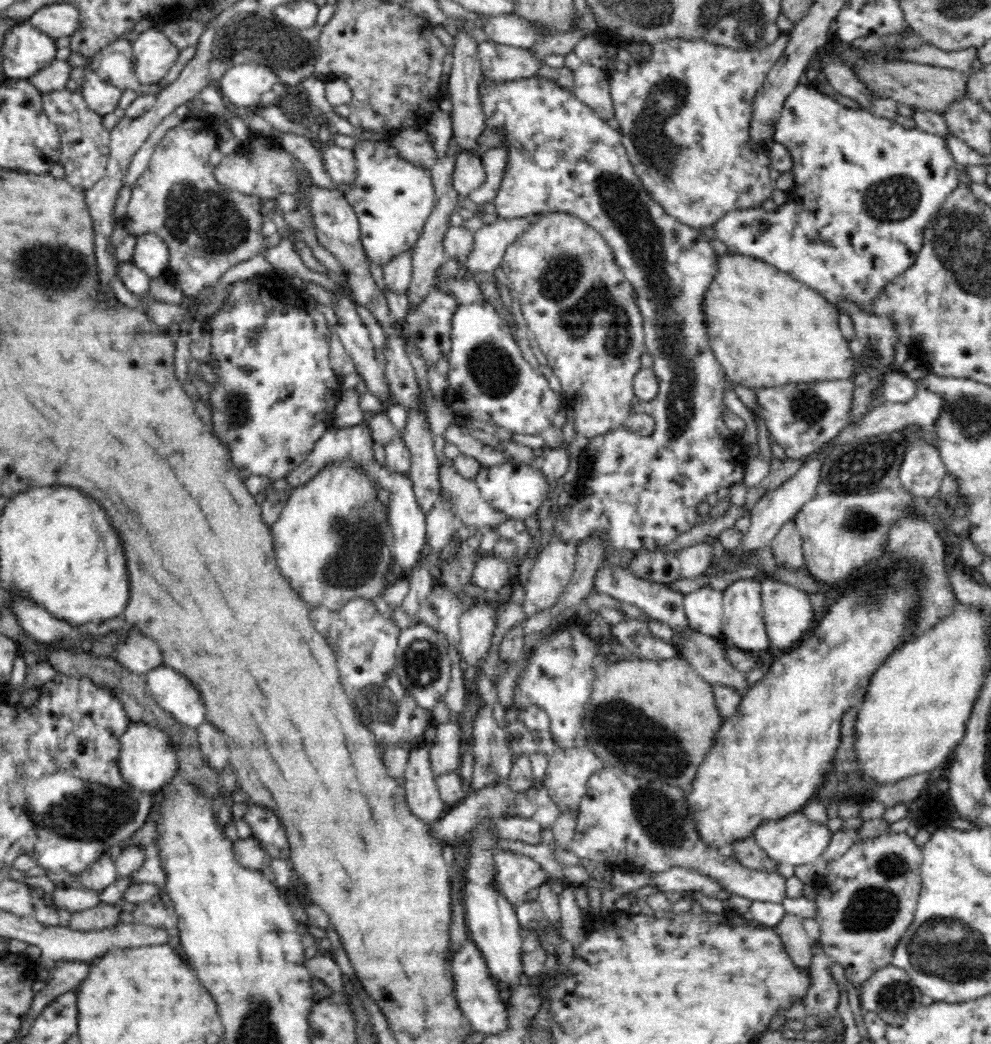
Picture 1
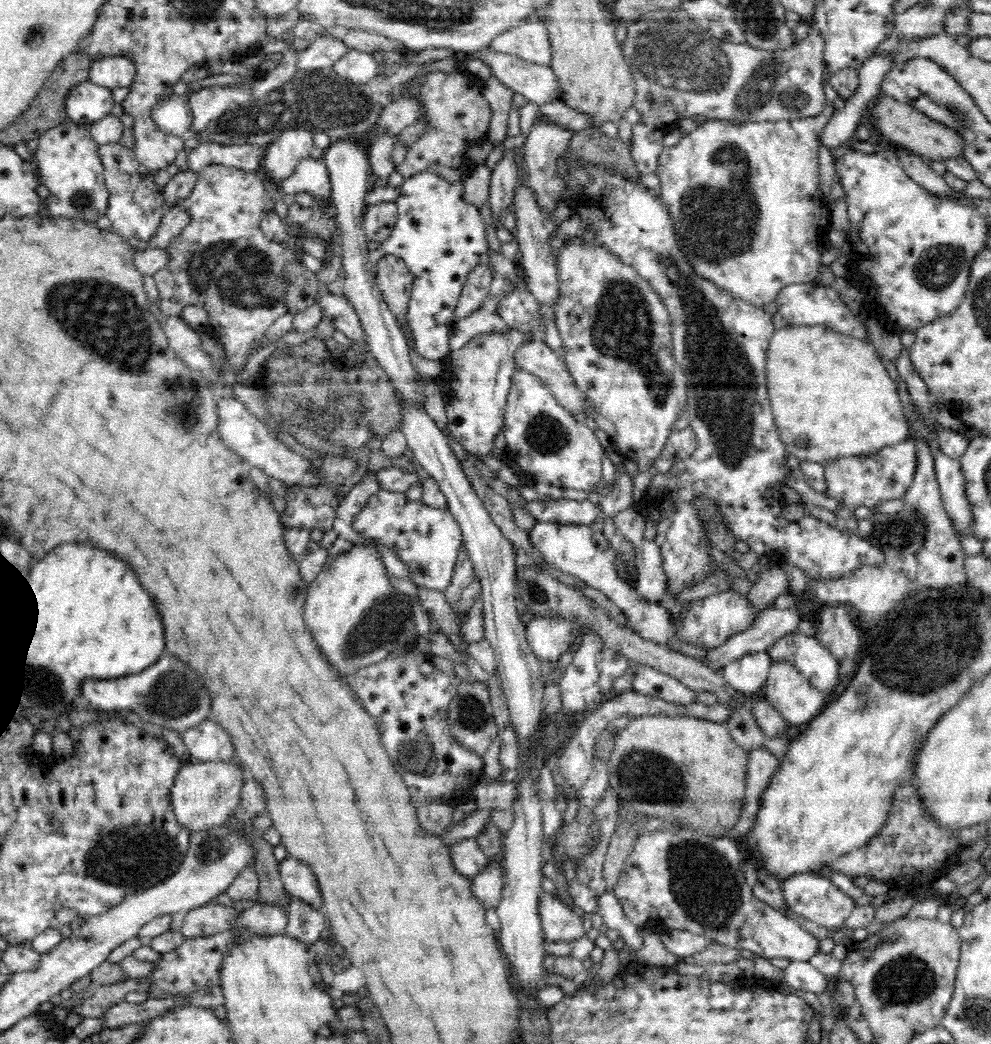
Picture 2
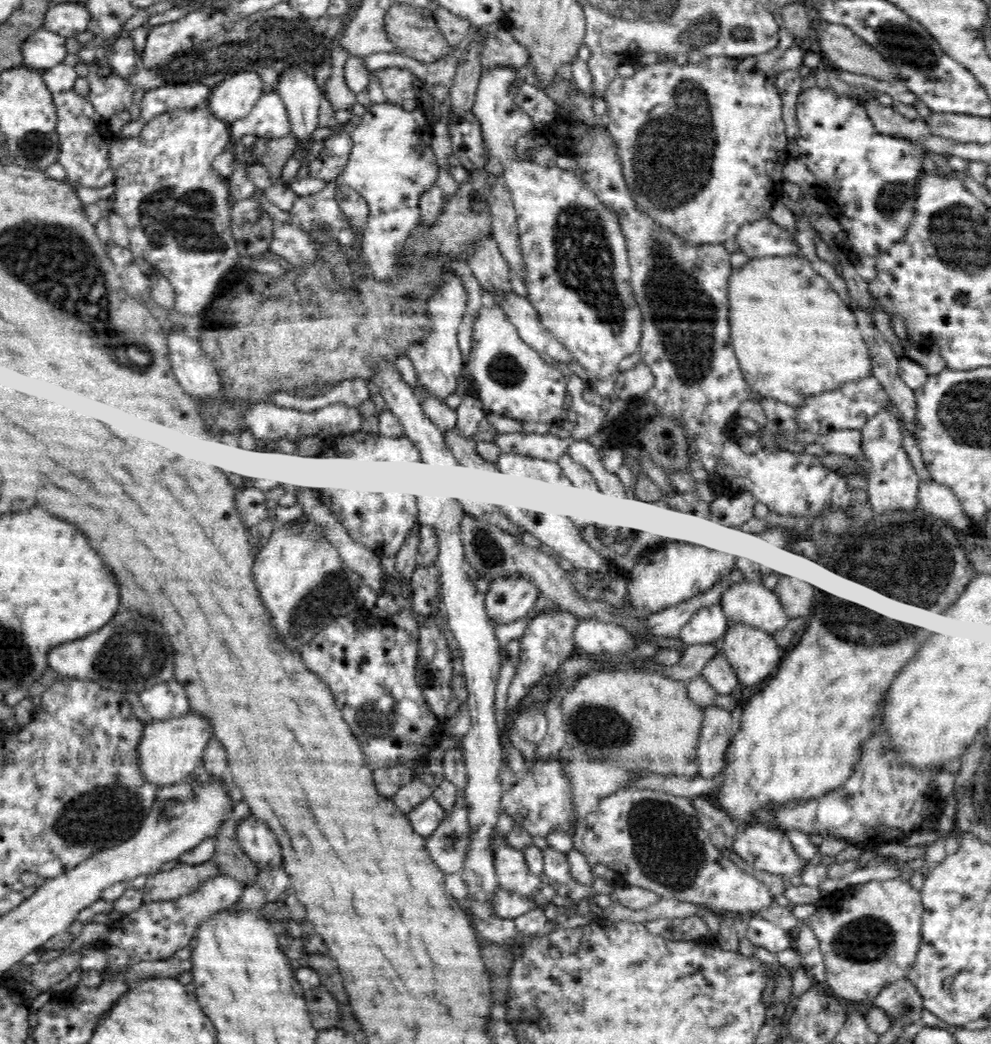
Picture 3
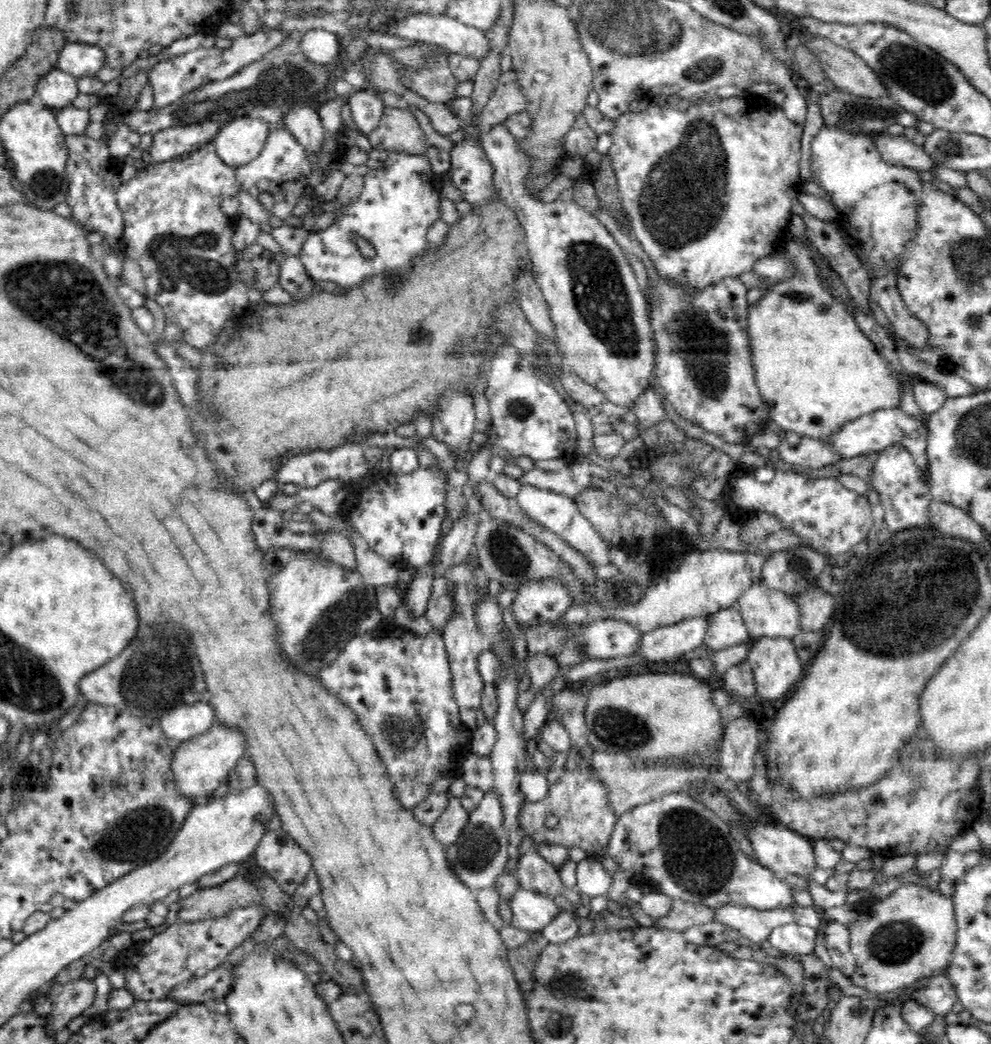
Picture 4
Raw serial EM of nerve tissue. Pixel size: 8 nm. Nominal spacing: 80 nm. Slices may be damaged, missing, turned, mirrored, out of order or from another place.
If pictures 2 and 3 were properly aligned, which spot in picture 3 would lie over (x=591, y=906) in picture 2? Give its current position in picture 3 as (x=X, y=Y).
(x=551, y=863)

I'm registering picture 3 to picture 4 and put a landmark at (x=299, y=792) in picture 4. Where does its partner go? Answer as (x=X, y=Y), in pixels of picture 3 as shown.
(x=274, y=777)

